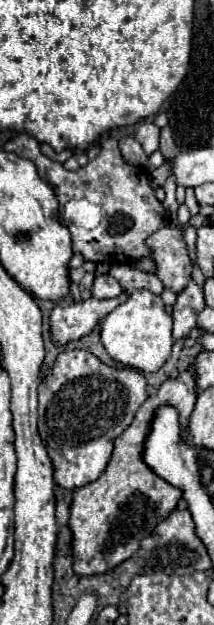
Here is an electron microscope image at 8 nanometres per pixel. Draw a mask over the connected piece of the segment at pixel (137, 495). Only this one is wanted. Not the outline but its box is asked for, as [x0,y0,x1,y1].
[68,370,196,576]

